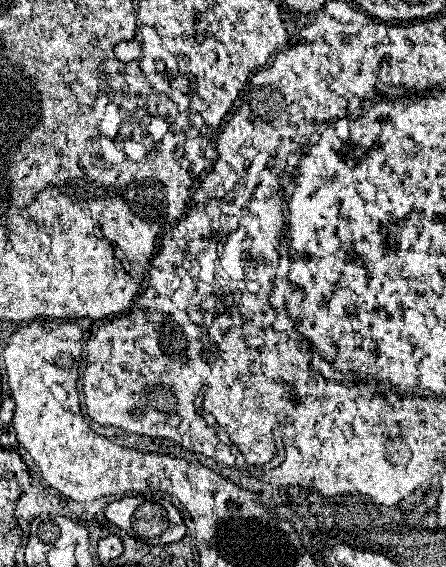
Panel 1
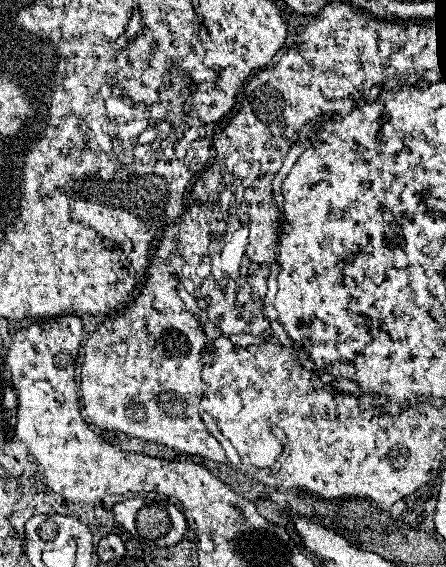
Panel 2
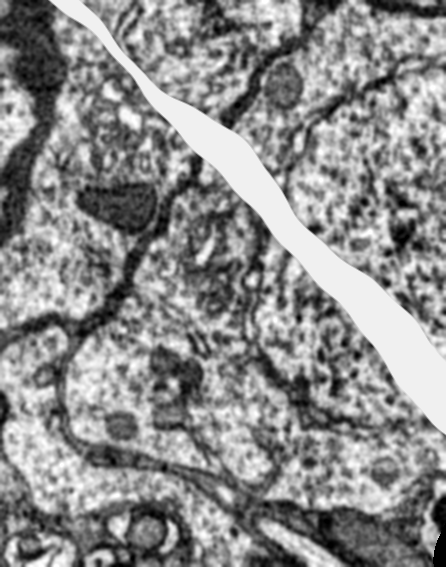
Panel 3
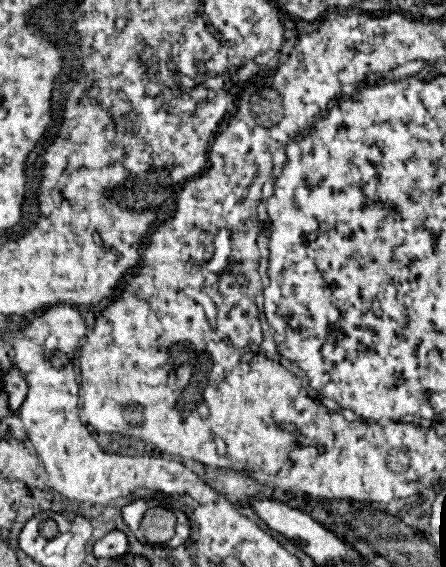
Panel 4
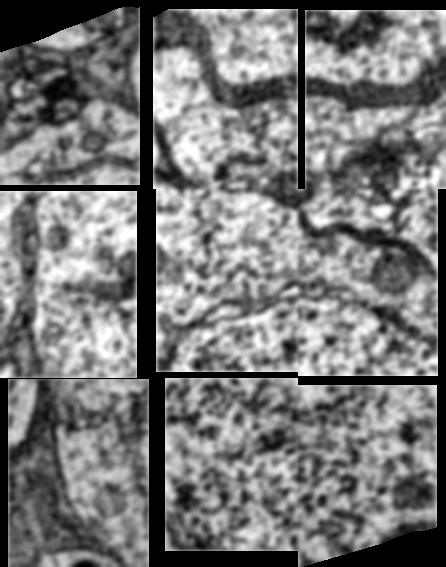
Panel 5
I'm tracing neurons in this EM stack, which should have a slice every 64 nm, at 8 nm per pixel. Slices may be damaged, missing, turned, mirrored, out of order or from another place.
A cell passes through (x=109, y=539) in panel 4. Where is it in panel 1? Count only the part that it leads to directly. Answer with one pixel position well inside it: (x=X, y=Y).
(x=109, y=548)

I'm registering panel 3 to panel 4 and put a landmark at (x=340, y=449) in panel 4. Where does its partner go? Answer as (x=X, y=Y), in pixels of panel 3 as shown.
(x=325, y=463)

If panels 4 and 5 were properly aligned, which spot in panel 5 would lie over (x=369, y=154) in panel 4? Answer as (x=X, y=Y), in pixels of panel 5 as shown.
(x=379, y=394)

